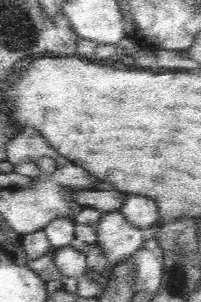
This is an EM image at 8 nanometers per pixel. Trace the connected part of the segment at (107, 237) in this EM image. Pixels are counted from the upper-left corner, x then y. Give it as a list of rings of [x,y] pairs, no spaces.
[[[120,211],[101,216],[96,225],[97,243],[110,266],[132,258],[141,249],[146,232],[128,223]]]

